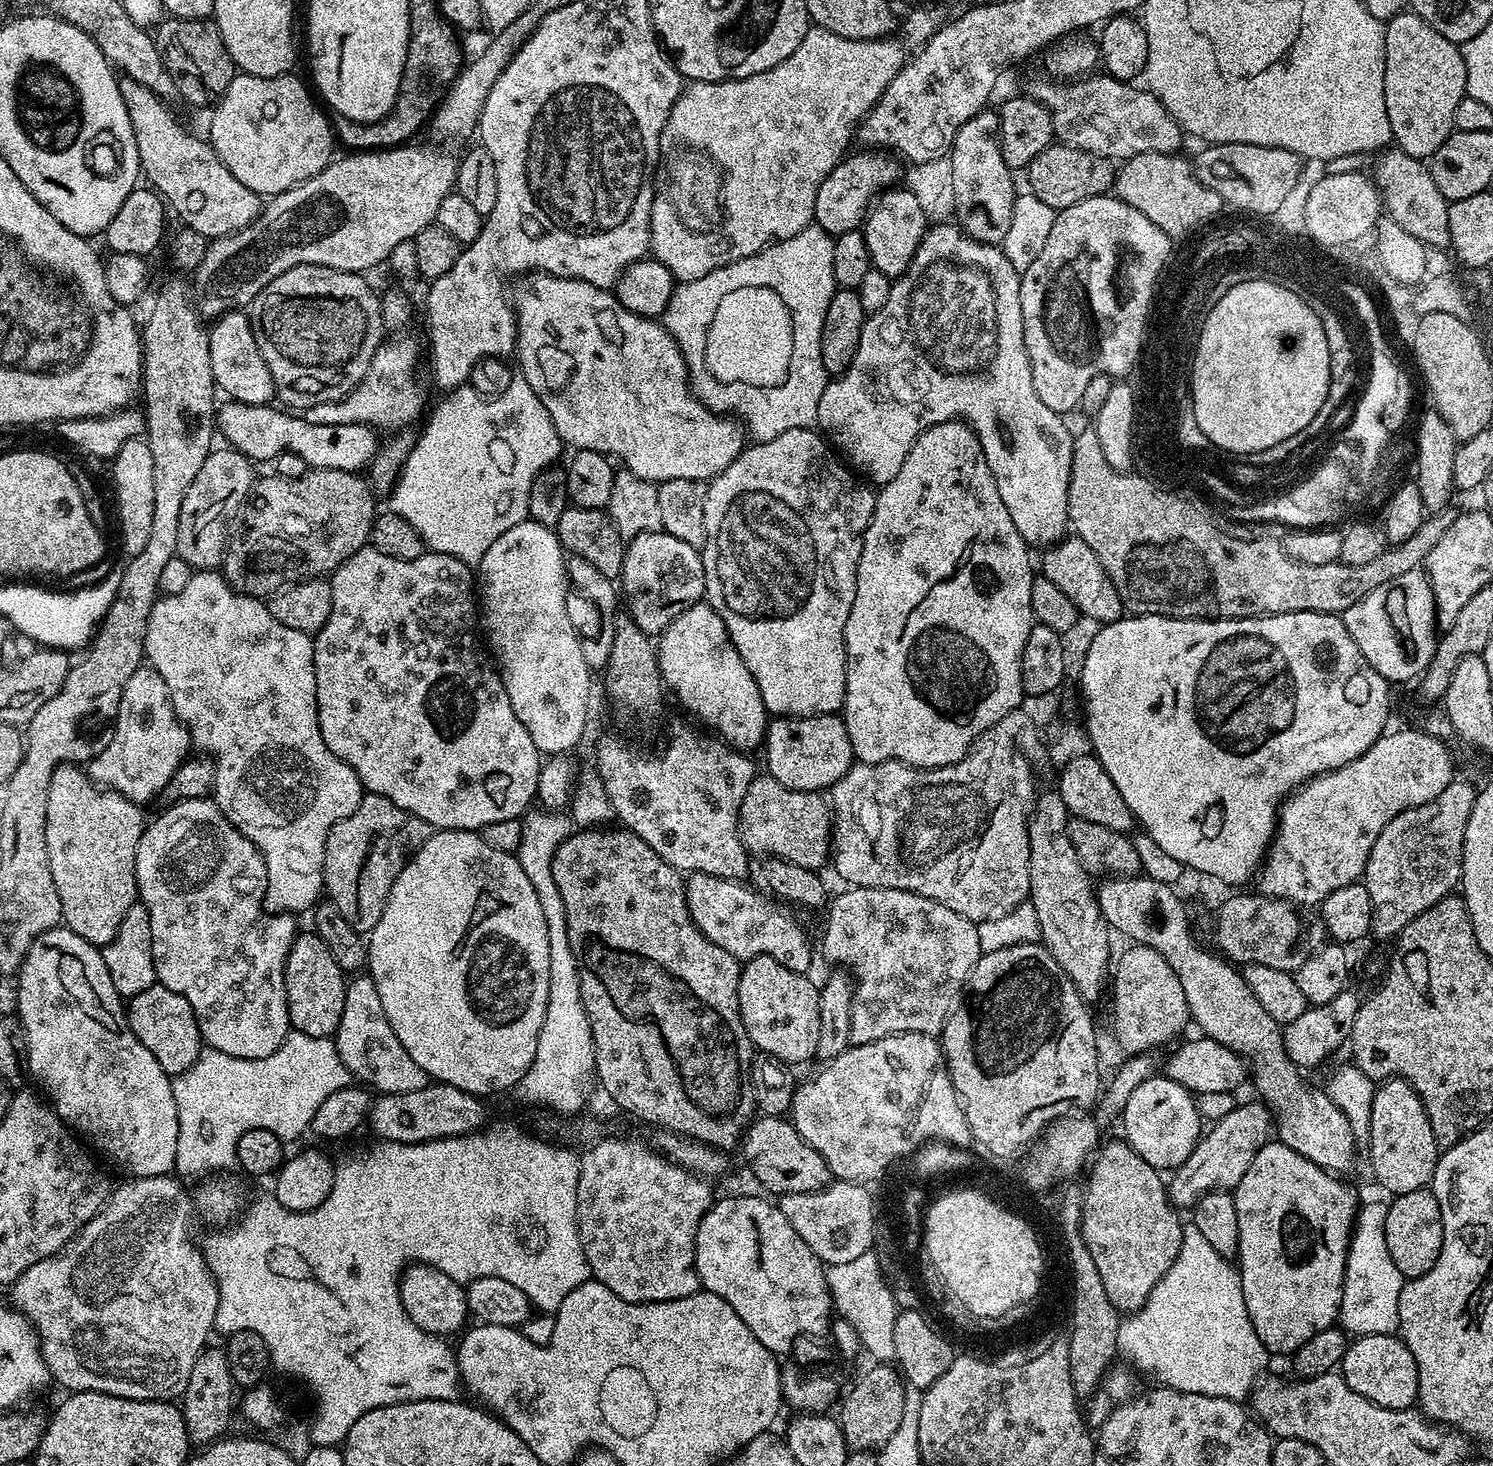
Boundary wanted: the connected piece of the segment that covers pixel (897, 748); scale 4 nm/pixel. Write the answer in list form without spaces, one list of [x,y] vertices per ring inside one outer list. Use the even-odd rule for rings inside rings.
[[[957,418],[957,420],[943,420],[941,419],[939,422],[932,424],[912,443],[906,458],[902,462],[902,466],[898,470],[898,474],[894,474],[894,478],[890,478],[890,482],[886,482],[876,492],[874,514],[870,518],[870,526],[864,532],[862,554],[858,558],[858,570],[856,571],[856,593],[854,594],[854,602],[850,606],[850,614],[846,618],[846,630],[844,631],[844,652],[848,655],[848,669],[846,670],[846,694],[844,695],[844,706],[842,709],[842,719],[846,730],[850,734],[853,757],[862,764],[877,764],[887,760],[897,760],[903,764],[909,764],[915,768],[923,768],[925,770],[950,766],[965,756],[971,750],[973,742],[983,732],[990,730],[990,726],[994,726],[994,722],[1006,718],[1006,714],[1017,711],[1021,707],[1020,700],[1023,701],[1025,699],[1020,659],[1022,658],[1022,646],[1026,646],[1026,638],[1030,638],[1030,630],[1034,623],[1032,607],[1030,606],[1030,586],[1034,579],[1032,564],[1028,561],[1028,551],[1030,551],[1030,548],[1022,538],[1022,534],[1018,534],[1018,526],[1014,526],[1014,522],[1010,522],[1010,510],[1006,510],[1006,502],[1002,502],[1002,498],[998,494],[998,486],[994,482],[994,474],[990,474],[990,466],[984,457],[980,439],[972,431],[972,425],[960,418]]]

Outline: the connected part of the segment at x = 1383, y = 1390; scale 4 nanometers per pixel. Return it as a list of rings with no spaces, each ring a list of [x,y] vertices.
[[[1372,1335],[1353,1339],[1338,1365],[1346,1386],[1370,1402],[1395,1412],[1411,1409],[1418,1400],[1418,1366],[1399,1335]]]

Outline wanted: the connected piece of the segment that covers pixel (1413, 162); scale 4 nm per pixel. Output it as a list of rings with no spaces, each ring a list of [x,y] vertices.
[[[1384,150],[1379,153],[1376,164],[1375,187],[1382,201],[1383,211],[1403,230],[1412,234],[1429,249],[1450,245],[1450,222],[1448,221],[1448,201],[1434,186],[1432,169],[1427,163],[1399,150]]]

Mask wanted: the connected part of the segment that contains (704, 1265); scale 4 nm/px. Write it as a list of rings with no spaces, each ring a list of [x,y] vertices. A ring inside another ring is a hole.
[[[728,1196],[713,1203],[712,1209],[698,1226],[696,1273],[703,1291],[718,1294],[730,1302],[730,1306],[734,1306],[734,1314],[750,1326],[756,1340],[762,1342],[766,1350],[774,1354],[788,1354],[792,1351],[792,1341],[799,1336],[815,1333],[815,1328],[829,1323],[828,1315],[831,1317],[834,1312],[832,1295],[828,1289],[824,1261],[816,1257],[814,1250],[810,1250],[802,1238],[798,1238],[794,1226],[786,1222],[786,1214],[782,1214],[779,1206],[760,1196]]]

